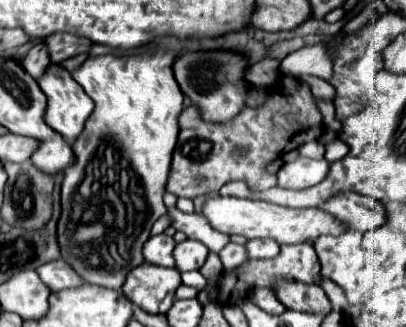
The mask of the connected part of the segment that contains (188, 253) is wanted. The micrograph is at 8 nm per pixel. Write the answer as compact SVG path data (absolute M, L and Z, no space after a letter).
M185 239L183 243L177 243L173 249L173 259L175 259L175 267L185 273L185 271L193 271L193 269L201 269L205 259L207 259L207 247L203 247L203 243L197 243L195 239Z

